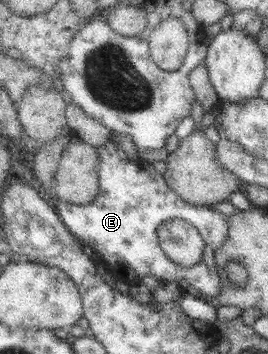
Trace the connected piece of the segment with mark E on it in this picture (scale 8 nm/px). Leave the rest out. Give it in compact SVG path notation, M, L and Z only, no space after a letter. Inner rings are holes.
M110 141L103 147L98 147L100 153L100 195L95 201L87 205L77 205L59 199L57 202L58 214L65 222L65 225L83 241L87 241L96 253L96 257L102 259L107 270L115 277L125 279L130 283L140 283L143 277L154 276L161 284L168 282L177 282L181 284L183 281L188 282L195 287L203 296L217 297L221 293L221 287L224 282L221 279L216 264L216 249L223 247L224 243L230 236L230 216L218 213L213 208L207 206L193 205L180 196L176 190L169 187L165 180L164 173L159 173L151 163L147 163L137 158L135 161L129 159L129 155L121 149L118 143ZM181 218L190 221L195 229L202 234L203 240L206 242L204 249L204 258L193 265L193 267L183 268L179 264L168 258L168 254L161 247L159 229L164 221Z

